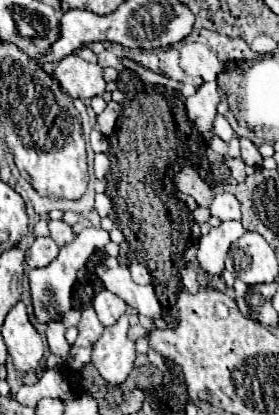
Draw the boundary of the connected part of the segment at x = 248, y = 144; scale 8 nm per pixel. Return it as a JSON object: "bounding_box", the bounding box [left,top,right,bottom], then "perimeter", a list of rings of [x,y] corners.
{"bounding_box":[241,138,261,168],"perimeter":[[[241,138],[241,156],[243,156],[243,162],[251,168],[259,168],[261,166],[261,154],[257,150],[257,146],[249,140],[249,138]]]}

